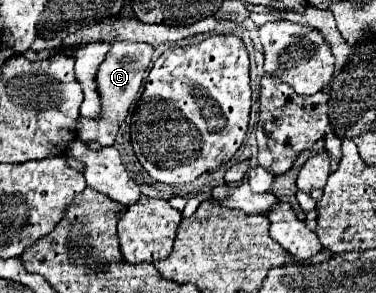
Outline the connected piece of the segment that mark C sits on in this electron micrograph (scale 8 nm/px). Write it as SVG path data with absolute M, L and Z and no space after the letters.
M119 41L119 43L111 45L111 49L105 55L103 63L99 65L99 71L97 71L97 77L95 77L97 93L99 93L99 99L101 99L101 115L97 119L87 119L87 117L79 115L79 119L77 119L77 137L81 141L85 141L85 143L97 141L103 147L113 145L117 129L123 123L131 103L135 101L135 97L137 97L137 93L141 89L141 83L143 83L147 67L151 63L153 51L155 49L151 45L147 45L147 43Z

